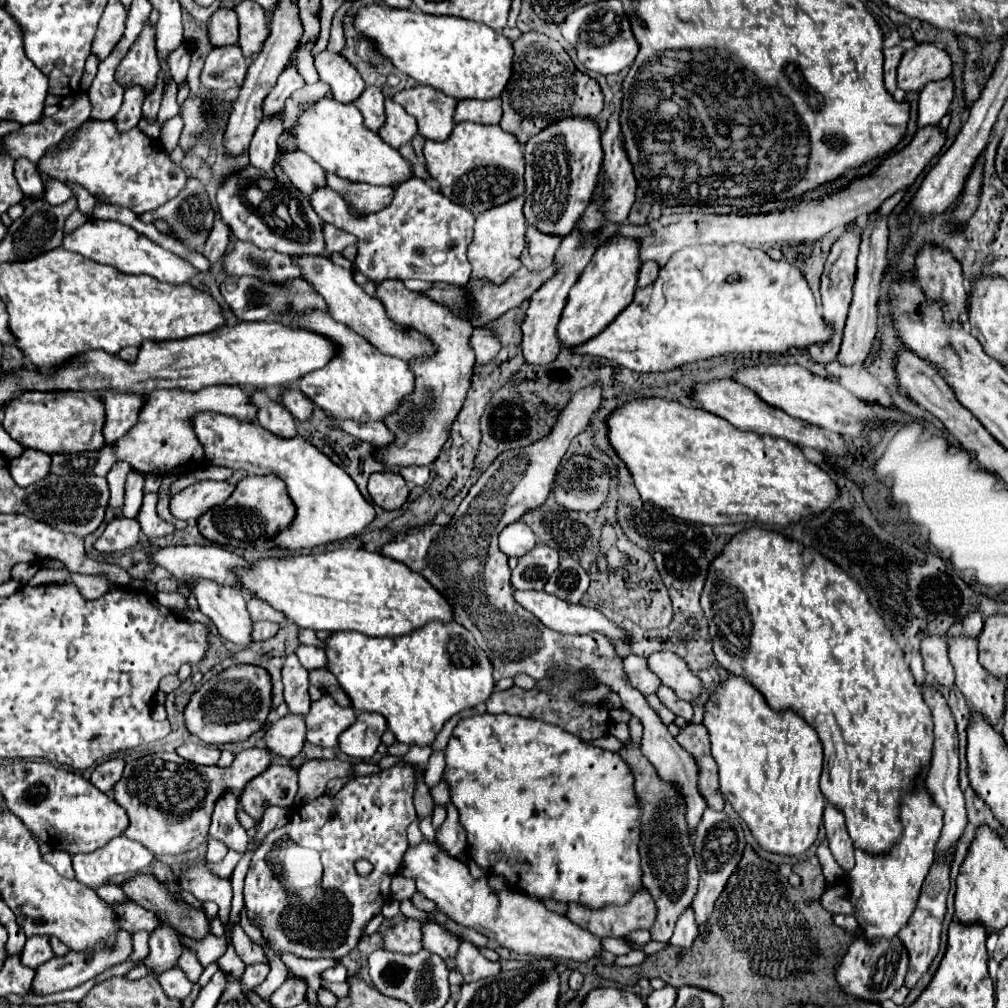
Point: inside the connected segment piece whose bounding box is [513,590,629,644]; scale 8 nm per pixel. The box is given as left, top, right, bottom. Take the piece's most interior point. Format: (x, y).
(567, 618)

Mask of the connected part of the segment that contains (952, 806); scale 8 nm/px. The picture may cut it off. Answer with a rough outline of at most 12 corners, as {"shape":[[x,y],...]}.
{"shape":[[921,686],[935,744],[927,790],[945,812],[937,858],[951,856],[967,826],[959,790],[953,714],[943,694]]}

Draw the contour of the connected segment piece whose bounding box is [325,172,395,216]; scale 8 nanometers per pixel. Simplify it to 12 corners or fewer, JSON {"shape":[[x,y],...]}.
{"shape":[[325,174],[327,186],[357,212],[383,210],[393,188],[353,184]]}

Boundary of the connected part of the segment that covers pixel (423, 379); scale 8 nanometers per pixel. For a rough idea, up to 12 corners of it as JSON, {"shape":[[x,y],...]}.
{"shape":[[399,280],[387,316],[435,346],[411,360],[415,390],[383,418],[387,468],[427,466],[471,386],[473,326]]}

